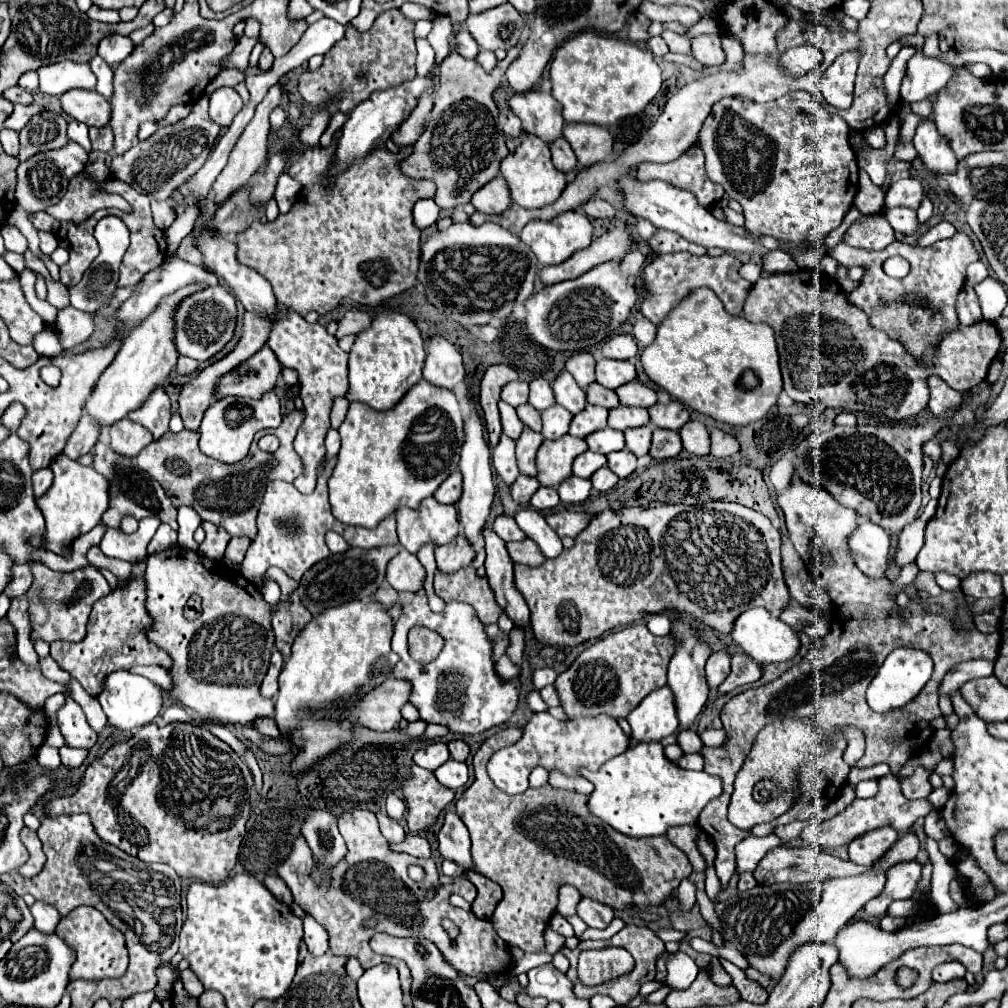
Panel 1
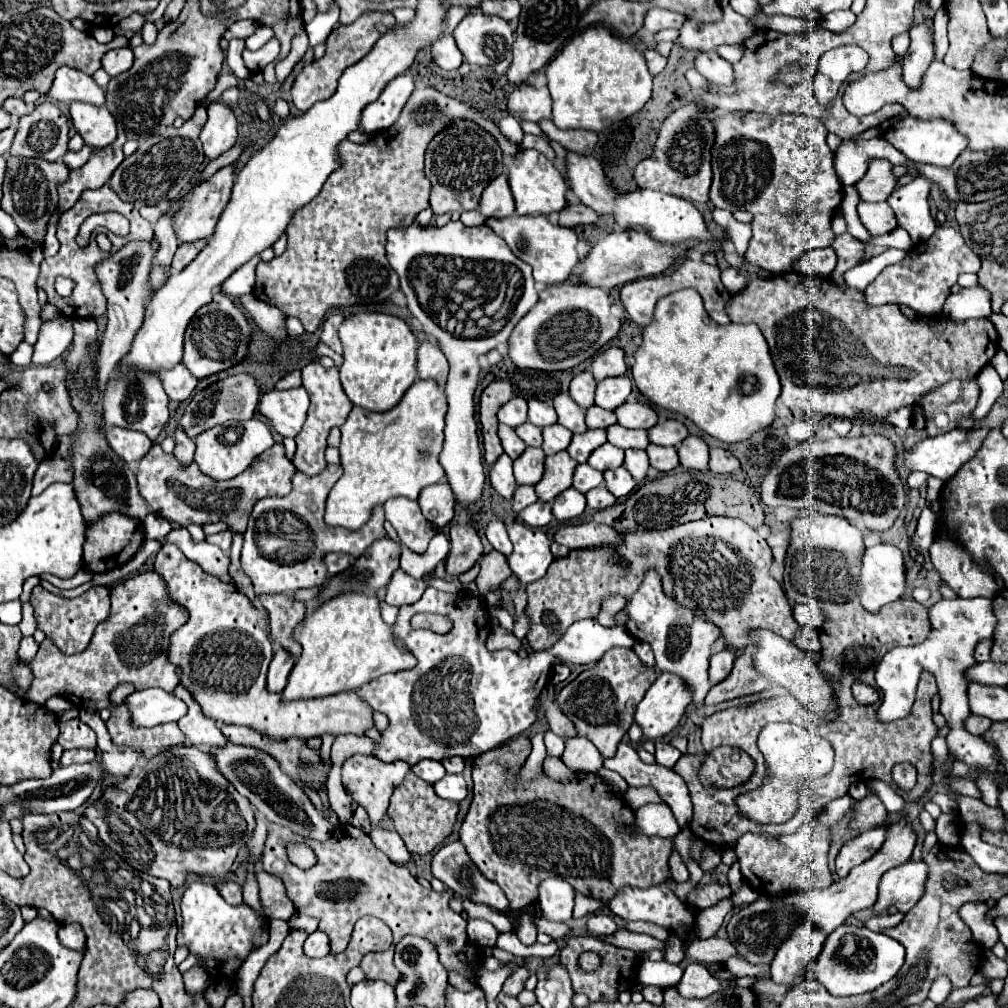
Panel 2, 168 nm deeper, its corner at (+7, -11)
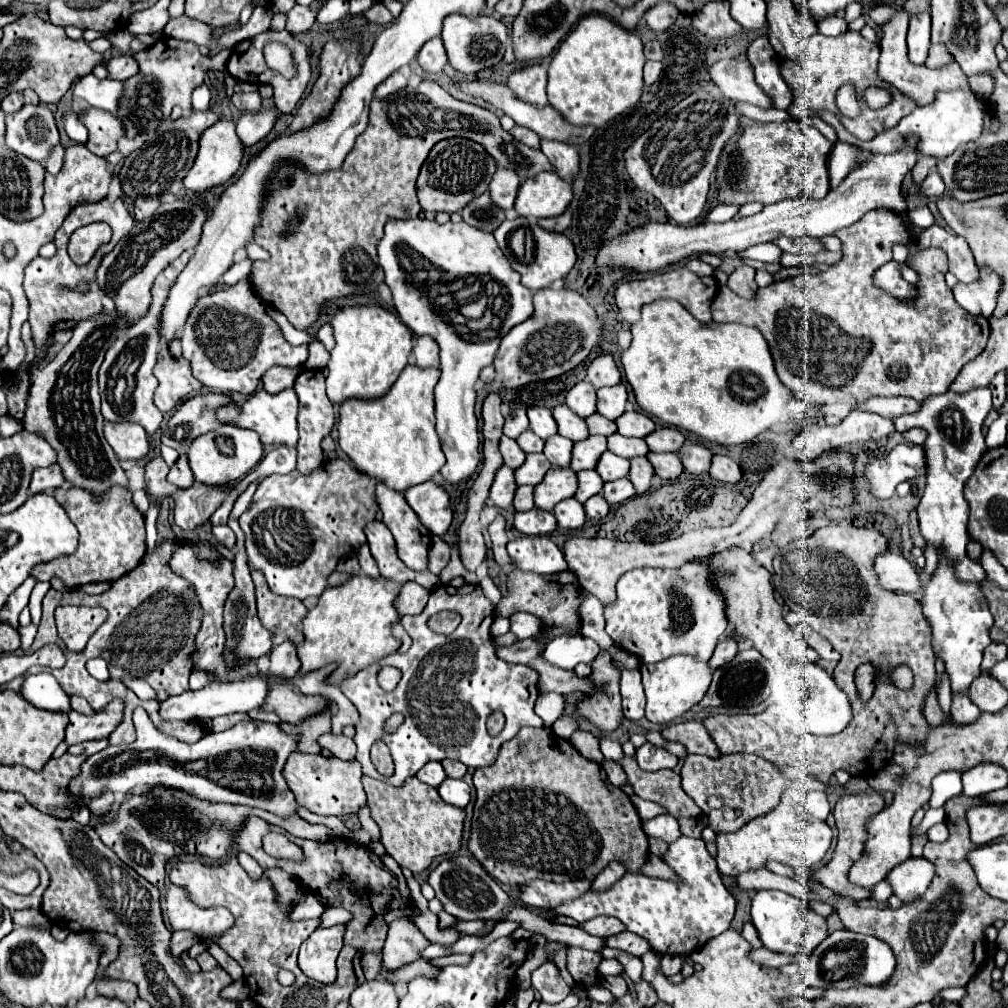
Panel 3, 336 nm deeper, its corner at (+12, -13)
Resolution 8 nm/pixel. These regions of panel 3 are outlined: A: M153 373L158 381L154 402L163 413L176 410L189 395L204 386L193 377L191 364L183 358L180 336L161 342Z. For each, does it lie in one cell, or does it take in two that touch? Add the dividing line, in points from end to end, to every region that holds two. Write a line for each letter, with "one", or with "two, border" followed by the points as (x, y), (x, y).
A: one

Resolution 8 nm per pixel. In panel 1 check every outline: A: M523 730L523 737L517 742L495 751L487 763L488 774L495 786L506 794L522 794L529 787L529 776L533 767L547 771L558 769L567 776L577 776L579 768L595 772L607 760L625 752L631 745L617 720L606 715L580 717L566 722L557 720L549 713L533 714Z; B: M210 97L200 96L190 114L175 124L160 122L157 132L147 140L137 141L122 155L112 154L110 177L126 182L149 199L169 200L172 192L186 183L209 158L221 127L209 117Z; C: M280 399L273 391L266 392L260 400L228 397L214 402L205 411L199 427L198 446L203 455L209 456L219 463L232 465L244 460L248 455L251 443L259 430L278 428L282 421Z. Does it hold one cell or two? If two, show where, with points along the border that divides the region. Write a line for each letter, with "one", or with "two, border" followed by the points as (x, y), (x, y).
A: one
B: one
C: one

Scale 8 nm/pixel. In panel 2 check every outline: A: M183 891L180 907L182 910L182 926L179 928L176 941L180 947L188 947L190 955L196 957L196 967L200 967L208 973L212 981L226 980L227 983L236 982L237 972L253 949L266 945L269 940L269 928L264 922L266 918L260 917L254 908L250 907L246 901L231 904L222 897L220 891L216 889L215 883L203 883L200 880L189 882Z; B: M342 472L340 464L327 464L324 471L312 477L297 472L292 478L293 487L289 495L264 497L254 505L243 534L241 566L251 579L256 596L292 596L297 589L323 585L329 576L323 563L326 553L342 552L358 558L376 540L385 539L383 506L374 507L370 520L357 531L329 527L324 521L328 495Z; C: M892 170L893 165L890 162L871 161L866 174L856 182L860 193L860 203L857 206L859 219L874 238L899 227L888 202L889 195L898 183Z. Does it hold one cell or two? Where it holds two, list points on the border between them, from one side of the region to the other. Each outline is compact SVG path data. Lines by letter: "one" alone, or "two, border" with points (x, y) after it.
A: one
B: one
C: two, border (860, 200), (874, 201), (887, 201)

